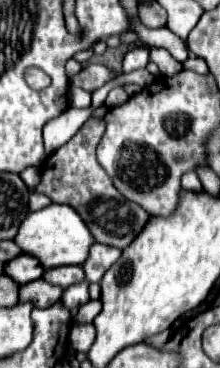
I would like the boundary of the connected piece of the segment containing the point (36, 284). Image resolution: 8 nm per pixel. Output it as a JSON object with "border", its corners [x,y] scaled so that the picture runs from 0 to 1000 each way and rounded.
{"border":[[[200,755],[91,777],[91,821],[155,821],[164,837],[218,837],[282,810],[282,783],[209,766]]]}

